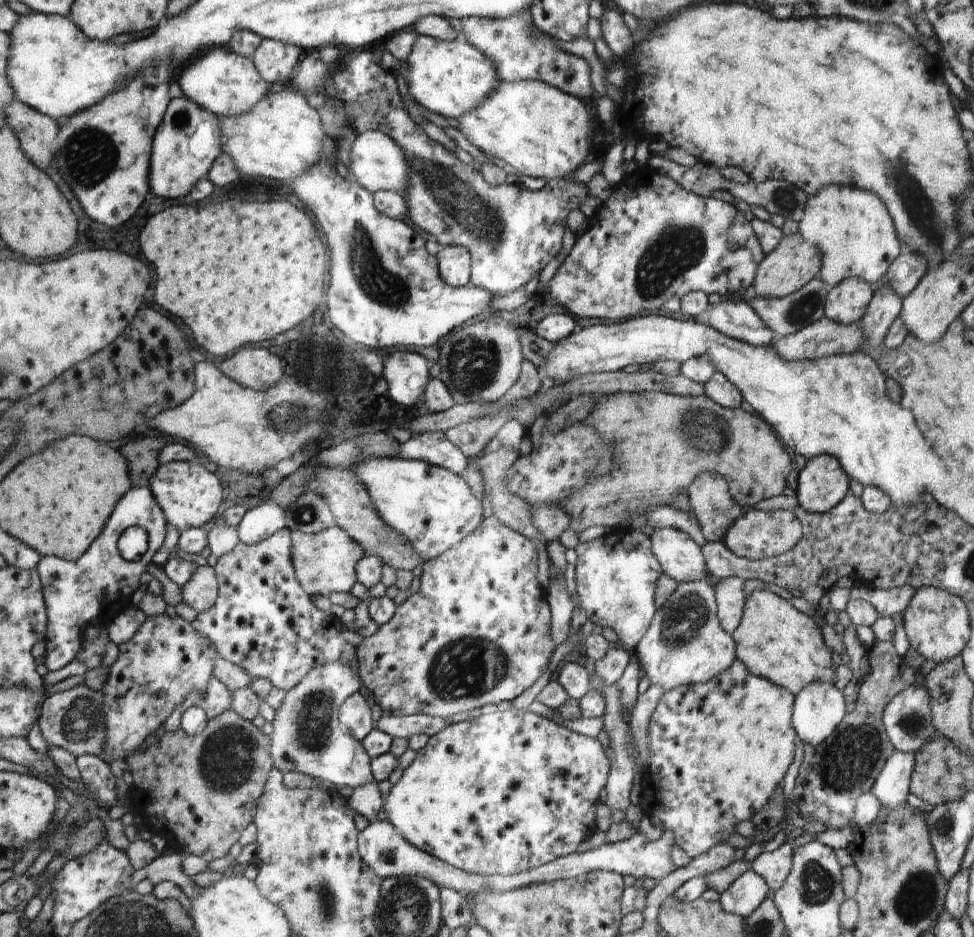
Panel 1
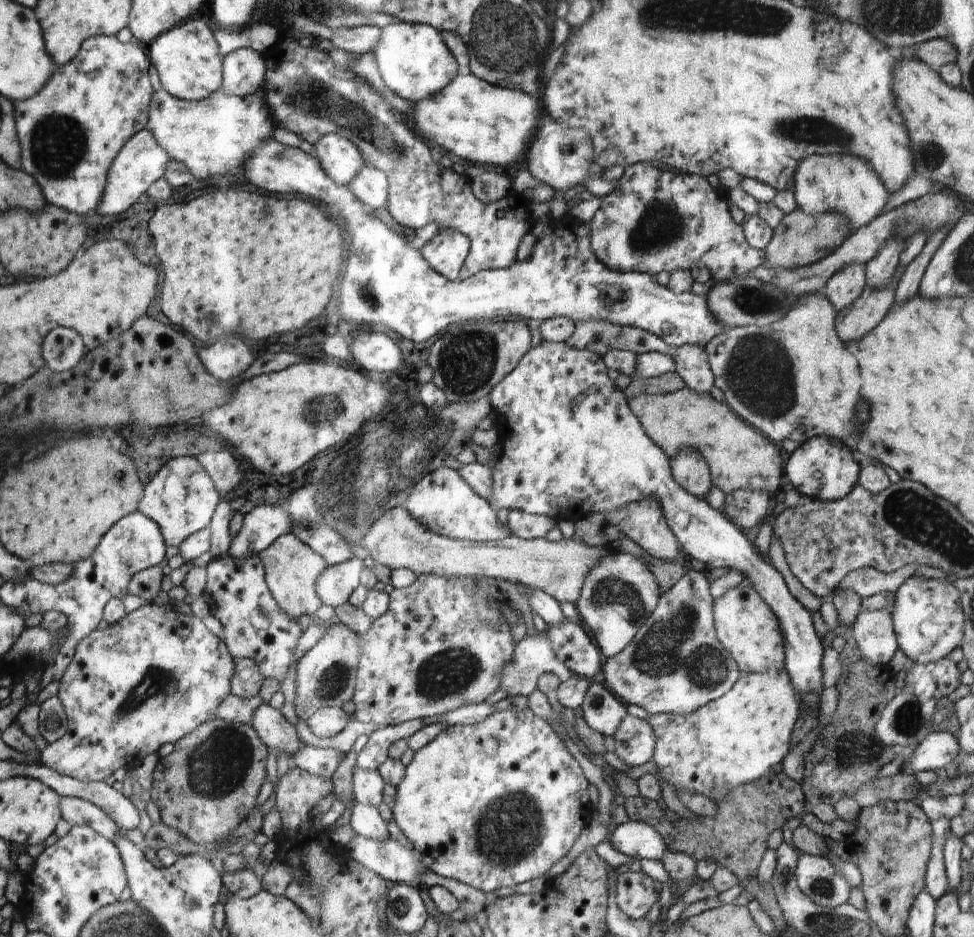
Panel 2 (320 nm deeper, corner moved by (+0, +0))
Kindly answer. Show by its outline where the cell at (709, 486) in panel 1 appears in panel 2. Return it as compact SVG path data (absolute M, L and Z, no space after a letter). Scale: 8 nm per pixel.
M694 447L680 449L670 459L673 478L696 498L705 498L713 482L708 460Z

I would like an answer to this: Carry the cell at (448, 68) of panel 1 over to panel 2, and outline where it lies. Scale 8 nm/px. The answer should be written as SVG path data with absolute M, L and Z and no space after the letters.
M396 20L380 30L371 53L384 84L400 99L412 103L421 101L446 88L458 76L457 59L444 41L444 35L433 26Z

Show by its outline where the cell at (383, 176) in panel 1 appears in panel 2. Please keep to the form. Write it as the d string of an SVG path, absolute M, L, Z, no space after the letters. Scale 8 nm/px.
M336 133L325 134L313 144L313 150L321 168L338 185L349 185L366 164L357 145Z

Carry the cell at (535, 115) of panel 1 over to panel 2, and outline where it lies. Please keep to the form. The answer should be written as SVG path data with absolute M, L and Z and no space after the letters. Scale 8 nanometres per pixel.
M471 72L458 74L435 95L409 103L412 111L406 118L440 153L471 164L495 164L504 169L524 158L540 114L537 95L491 85Z

